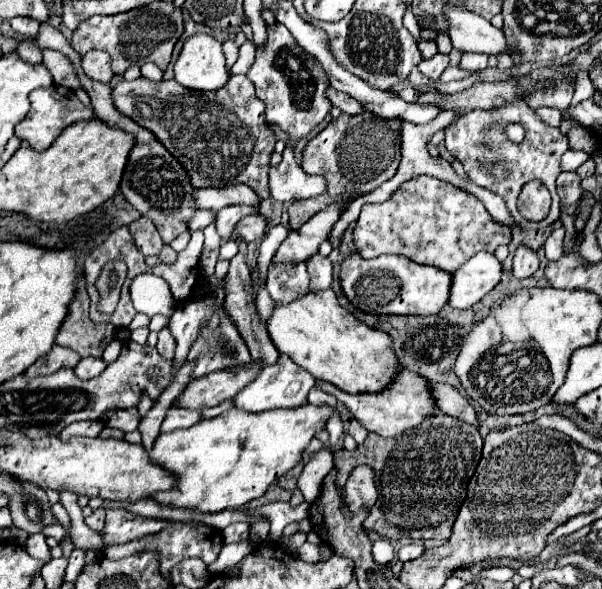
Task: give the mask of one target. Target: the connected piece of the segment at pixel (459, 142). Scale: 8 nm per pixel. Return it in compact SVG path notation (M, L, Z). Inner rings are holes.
M512 102L512 104L504 104L502 108L498 108L496 112L488 112L488 110L472 110L466 113L462 118L454 120L446 130L446 148L448 152L462 162L468 178L490 190L490 192L496 192L498 196L504 198L506 202L506 208L510 210L510 214L514 216L516 224L520 228L526 228L526 230L538 230L538 228L546 228L559 219L560 215L560 198L556 191L556 178L558 174L562 172L560 170L560 158L562 154L568 150L568 140L566 136L560 132L560 128L551 127L544 123L532 108L528 108L524 102ZM508 122L518 122L526 128L526 138L524 142L520 144L512 144L504 132L500 132L502 124L508 124ZM498 166L504 166L506 168L506 178L498 180L494 178L492 170L498 168ZM528 180L542 180L544 186L548 188L551 194L551 207L546 220L542 222L530 222L526 218L522 218L518 212L516 212L516 198L518 198L518 192L520 188L528 182Z

